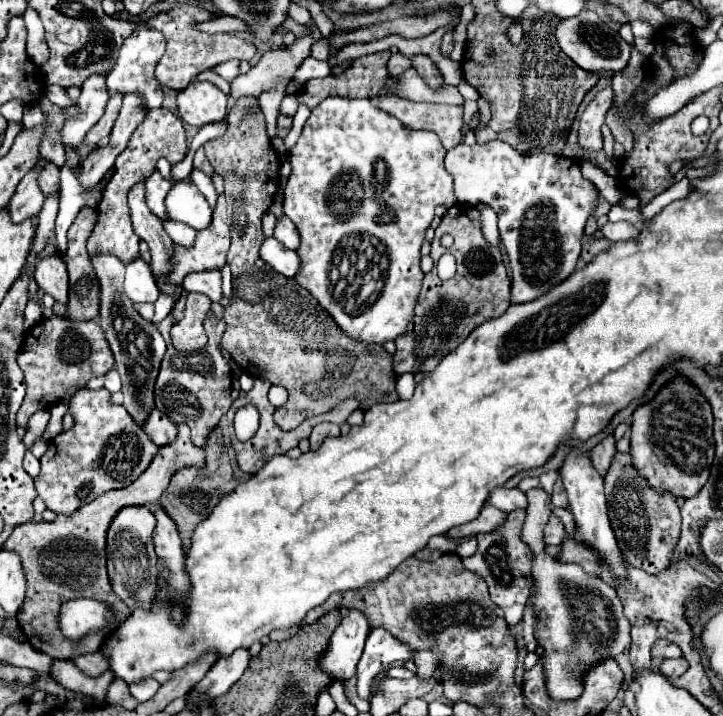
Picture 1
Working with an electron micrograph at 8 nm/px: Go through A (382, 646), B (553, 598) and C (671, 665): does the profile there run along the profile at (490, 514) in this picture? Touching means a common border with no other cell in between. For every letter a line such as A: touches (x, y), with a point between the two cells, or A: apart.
A: apart
B: apart
C: apart

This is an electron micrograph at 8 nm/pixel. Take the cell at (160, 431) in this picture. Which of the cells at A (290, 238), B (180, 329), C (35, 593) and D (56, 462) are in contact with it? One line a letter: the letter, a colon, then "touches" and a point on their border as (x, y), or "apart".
A: apart
B: apart
C: touches (171, 439)
D: touches (149, 437)

